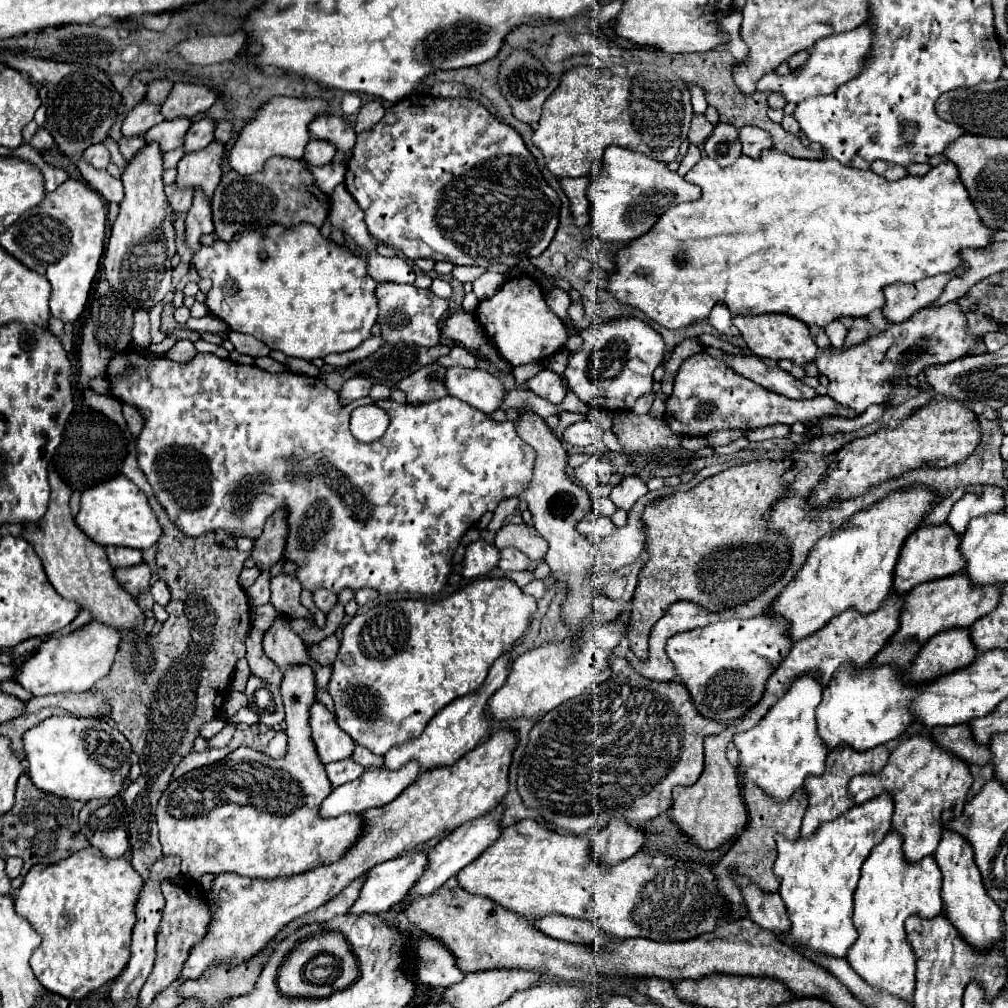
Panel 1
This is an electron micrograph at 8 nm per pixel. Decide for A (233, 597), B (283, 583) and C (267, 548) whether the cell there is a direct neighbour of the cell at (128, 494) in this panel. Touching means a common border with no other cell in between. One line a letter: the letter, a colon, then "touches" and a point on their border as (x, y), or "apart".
A: touches (156, 518)
B: apart
C: apart

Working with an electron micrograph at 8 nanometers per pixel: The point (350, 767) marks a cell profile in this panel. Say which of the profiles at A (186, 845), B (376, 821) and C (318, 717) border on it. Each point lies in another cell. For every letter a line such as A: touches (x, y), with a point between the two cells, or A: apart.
A: touches (327, 776)
B: apart
C: touches (339, 760)

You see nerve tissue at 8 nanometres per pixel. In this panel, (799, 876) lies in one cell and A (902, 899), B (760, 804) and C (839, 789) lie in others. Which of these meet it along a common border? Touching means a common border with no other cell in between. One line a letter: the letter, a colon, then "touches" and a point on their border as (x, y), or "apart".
A: touches (855, 890)
B: touches (776, 854)
C: touches (828, 821)

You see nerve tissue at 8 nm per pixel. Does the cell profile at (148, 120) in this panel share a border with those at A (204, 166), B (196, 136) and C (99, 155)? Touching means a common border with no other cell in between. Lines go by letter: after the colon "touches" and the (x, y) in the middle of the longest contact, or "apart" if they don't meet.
A: apart
B: apart
C: apart

